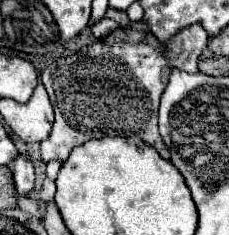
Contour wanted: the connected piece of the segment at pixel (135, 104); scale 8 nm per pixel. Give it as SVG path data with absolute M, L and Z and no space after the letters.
M144 20L136 22L136 28L132 24L118 28L110 36L96 40L90 46L84 46L76 54L68 58L58 58L54 64L46 66L42 72L42 82L50 94L52 106L54 106L54 126L50 136L40 144L40 154L42 162L50 162L54 158L64 160L72 152L72 148L92 140L92 138L102 138L102 136L138 136L150 146L154 146L162 158L170 158L170 152L166 150L160 134L158 134L158 104L162 96L162 88L168 84L168 76L172 68L180 68L186 72L198 72L198 56L204 52L208 44L208 34L200 24L192 24L186 30L180 30L174 36L174 58L158 52L152 48L146 40L144 34L150 34L150 28L146 26Z

